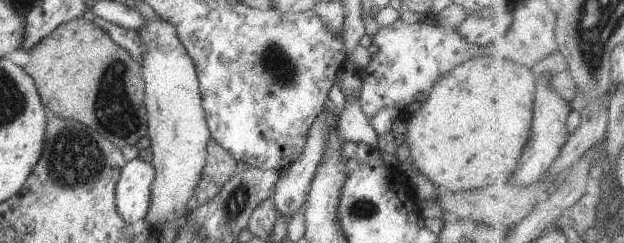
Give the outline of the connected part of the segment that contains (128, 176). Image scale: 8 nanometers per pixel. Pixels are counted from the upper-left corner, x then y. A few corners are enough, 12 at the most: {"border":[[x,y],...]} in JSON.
{"border":[[139,157],[121,168],[115,201],[128,224],[147,215],[155,174]]}

